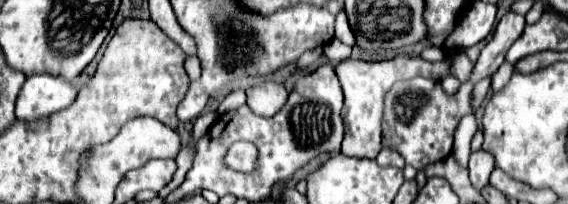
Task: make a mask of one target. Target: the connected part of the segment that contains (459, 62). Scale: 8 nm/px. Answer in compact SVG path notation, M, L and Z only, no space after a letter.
M464 47L448 49L448 59L430 63L420 57L404 57L398 55L388 61L368 63L368 61L354 61L346 59L336 65L336 75L340 79L342 91L344 91L344 109L342 109L342 121L344 121L344 141L342 141L342 153L350 157L366 157L376 159L376 155L382 149L382 111L384 111L384 95L392 89L394 83L414 79L414 77L428 77L442 81L444 77L452 75L460 83L464 83L470 77L474 63L468 59Z

